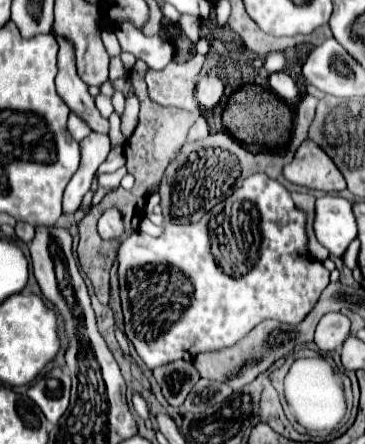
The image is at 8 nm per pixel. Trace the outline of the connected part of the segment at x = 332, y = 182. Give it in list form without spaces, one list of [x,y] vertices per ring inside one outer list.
[[[304,140],[298,146],[294,160],[284,166],[282,174],[288,182],[312,190],[340,192],[346,188],[346,180],[342,180],[334,162],[312,140]]]

